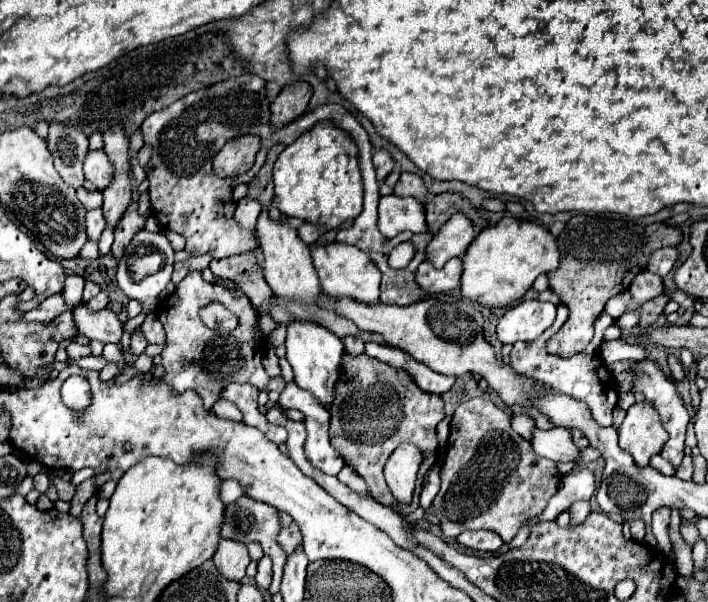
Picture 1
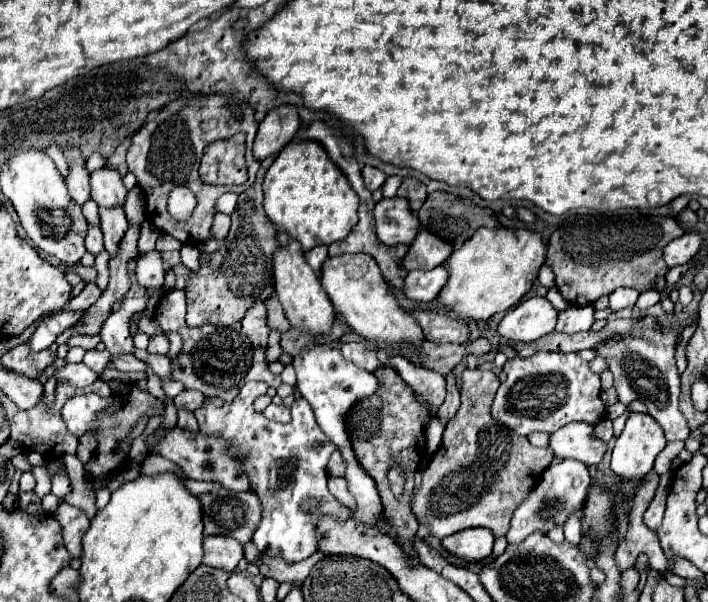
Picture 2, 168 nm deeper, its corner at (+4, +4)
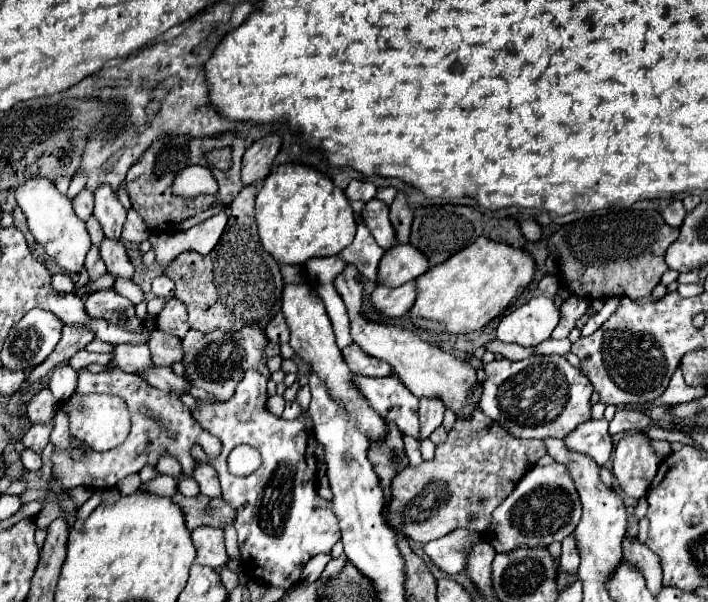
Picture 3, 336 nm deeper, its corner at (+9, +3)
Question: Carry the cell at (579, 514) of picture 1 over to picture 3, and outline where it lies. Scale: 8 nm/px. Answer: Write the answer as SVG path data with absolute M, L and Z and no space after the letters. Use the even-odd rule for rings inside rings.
M566 537L562 541L562 561L560 561L560 569L568 575L574 575L578 571L578 565L580 565L580 555L578 555L578 549L576 549L576 543L574 543L574 537Z

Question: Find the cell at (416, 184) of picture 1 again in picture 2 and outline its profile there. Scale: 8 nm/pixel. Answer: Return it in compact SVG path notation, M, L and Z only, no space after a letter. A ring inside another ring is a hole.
M407 176L407 178L403 178L403 182L401 182L399 190L397 190L397 196L407 198L411 208L417 212L423 206L425 198L427 198L427 188L425 188L425 184L421 180Z

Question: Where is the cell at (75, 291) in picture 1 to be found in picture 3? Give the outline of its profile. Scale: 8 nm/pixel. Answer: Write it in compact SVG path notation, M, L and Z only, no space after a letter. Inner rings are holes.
M56 273L52 275L52 287L60 293L72 293L74 291L74 283L66 273Z

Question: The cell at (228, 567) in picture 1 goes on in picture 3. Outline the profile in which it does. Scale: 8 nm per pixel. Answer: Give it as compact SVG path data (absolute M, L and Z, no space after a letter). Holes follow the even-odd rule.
M198 527L190 533L192 543L196 547L196 559L194 563L212 567L214 571L220 571L224 563L228 563L228 555L224 549L224 533L222 529L214 527Z

